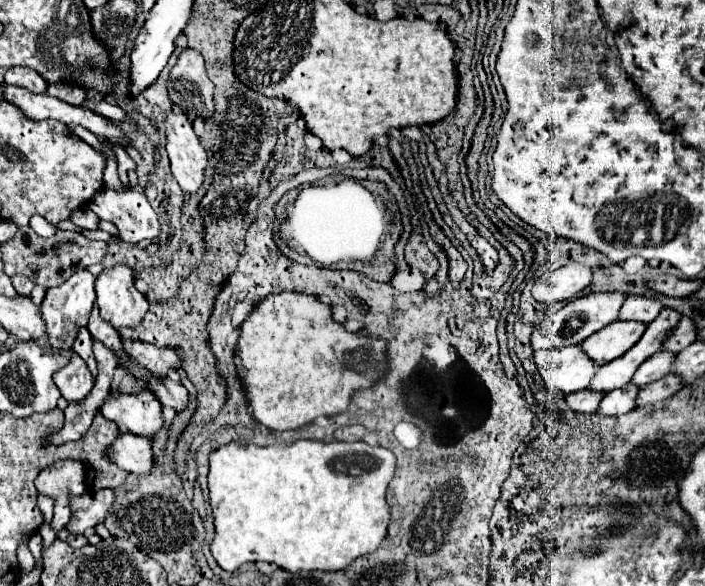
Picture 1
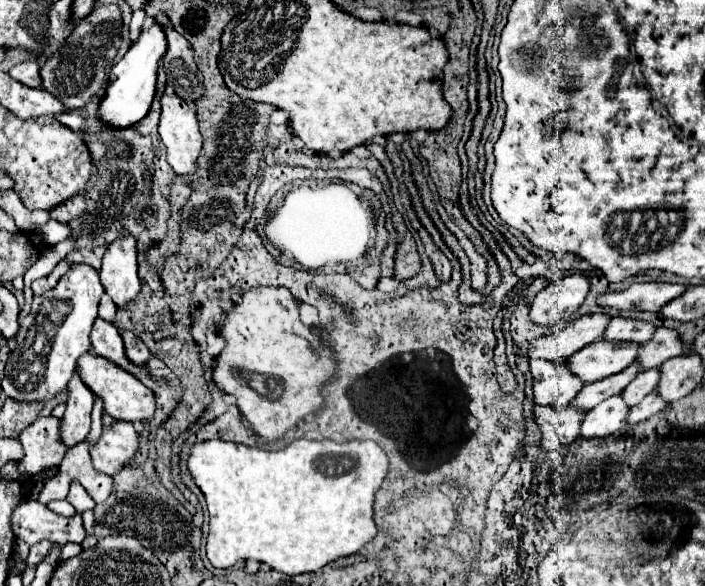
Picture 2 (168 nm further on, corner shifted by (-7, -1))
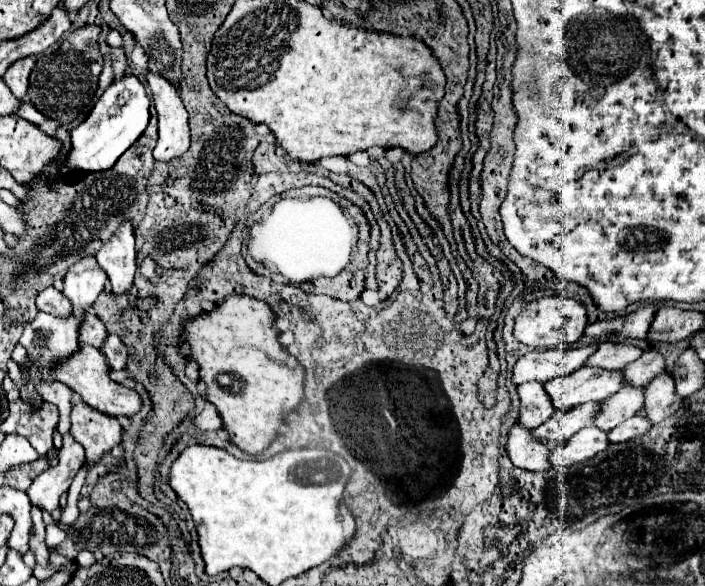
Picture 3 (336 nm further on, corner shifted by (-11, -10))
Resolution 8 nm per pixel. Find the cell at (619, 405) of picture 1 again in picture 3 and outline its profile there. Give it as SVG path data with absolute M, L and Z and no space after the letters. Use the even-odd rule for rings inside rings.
M590 425L590 427L580 429L576 435L572 435L572 439L568 439L568 443L556 445L552 449L550 463L554 467L570 467L574 463L594 457L600 451L606 451L608 445L610 445L608 433L600 431L596 425Z

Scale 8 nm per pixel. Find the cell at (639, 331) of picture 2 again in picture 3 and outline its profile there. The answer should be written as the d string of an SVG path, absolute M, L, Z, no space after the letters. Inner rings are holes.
M602 341L598 351L588 359L588 365L602 367L608 371L622 371L628 363L636 361L644 353L642 347L630 345L630 343L614 343L614 341Z

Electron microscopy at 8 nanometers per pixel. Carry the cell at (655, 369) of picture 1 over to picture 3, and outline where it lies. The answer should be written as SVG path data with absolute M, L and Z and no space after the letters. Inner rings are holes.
M626 385L616 395L602 401L602 411L596 417L594 425L604 431L612 431L622 421L642 413L642 407L644 407L644 391L640 387Z

